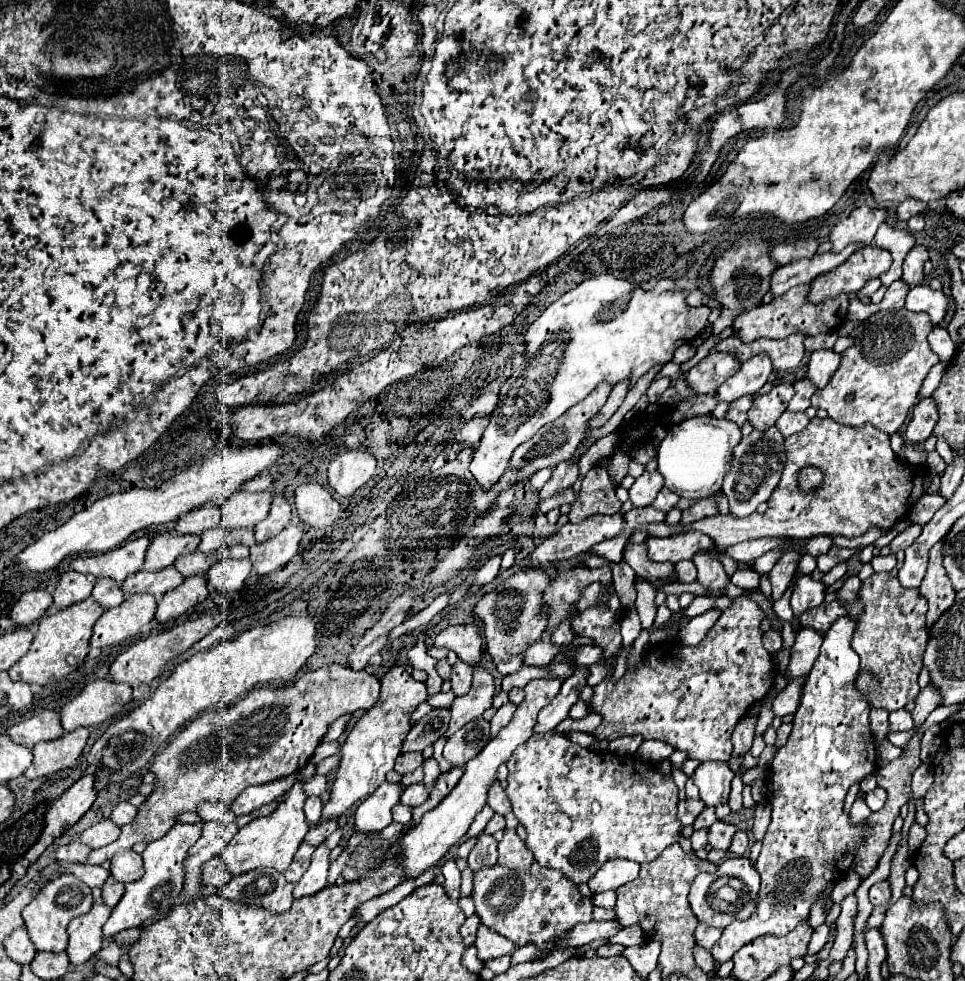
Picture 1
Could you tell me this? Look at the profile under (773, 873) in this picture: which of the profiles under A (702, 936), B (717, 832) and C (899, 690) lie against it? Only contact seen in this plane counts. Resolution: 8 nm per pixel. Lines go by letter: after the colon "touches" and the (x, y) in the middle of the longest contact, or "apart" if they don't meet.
A: touches (716, 941)
B: apart
C: touches (856, 626)

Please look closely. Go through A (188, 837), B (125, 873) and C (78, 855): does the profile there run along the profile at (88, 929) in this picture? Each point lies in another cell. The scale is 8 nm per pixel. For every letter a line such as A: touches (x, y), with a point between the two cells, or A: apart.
A: touches (103, 924)
B: apart
C: apart

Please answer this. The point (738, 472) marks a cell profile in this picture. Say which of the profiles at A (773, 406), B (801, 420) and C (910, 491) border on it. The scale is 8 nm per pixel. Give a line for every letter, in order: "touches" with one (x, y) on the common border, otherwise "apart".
A: touches (764, 430)
B: touches (779, 431)
C: touches (782, 469)

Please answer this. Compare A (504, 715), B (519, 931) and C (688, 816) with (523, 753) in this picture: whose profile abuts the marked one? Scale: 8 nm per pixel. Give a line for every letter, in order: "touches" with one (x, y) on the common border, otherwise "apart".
A: apart
B: touches (558, 870)
C: touches (677, 814)

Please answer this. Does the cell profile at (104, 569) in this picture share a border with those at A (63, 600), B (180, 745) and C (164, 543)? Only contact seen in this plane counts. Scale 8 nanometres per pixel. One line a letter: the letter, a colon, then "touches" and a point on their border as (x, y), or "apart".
A: touches (84, 573)
B: apart
C: touches (145, 553)

